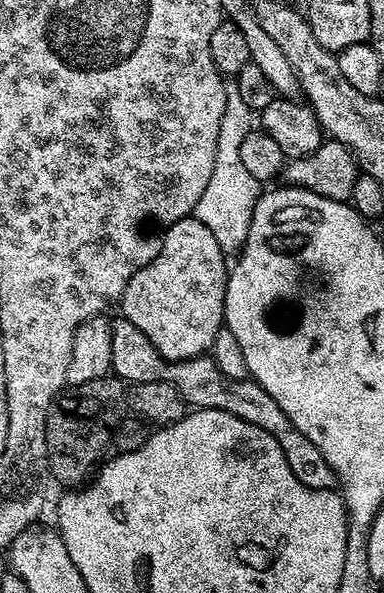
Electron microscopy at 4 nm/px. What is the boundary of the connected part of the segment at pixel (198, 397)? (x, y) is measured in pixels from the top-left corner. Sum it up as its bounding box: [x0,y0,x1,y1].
[111,315,336,488]

